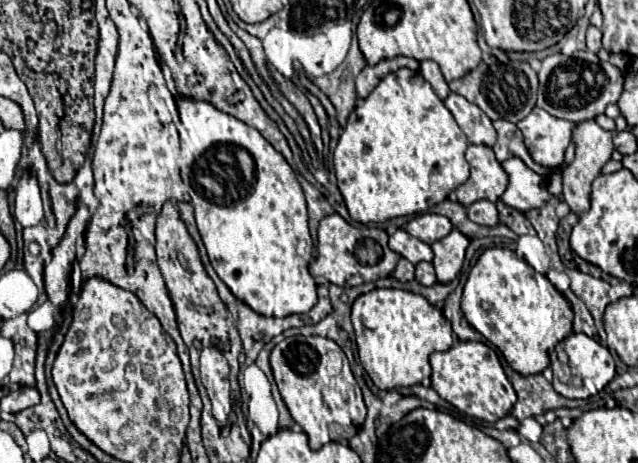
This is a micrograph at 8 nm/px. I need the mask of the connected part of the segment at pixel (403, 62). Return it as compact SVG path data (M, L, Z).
M398 56L392 60L382 60L374 66L366 66L358 76L356 76L356 92L360 98L366 98L376 84L390 72L396 72L400 68L410 68L410 70L418 70L418 60L414 58L406 58L406 56Z

